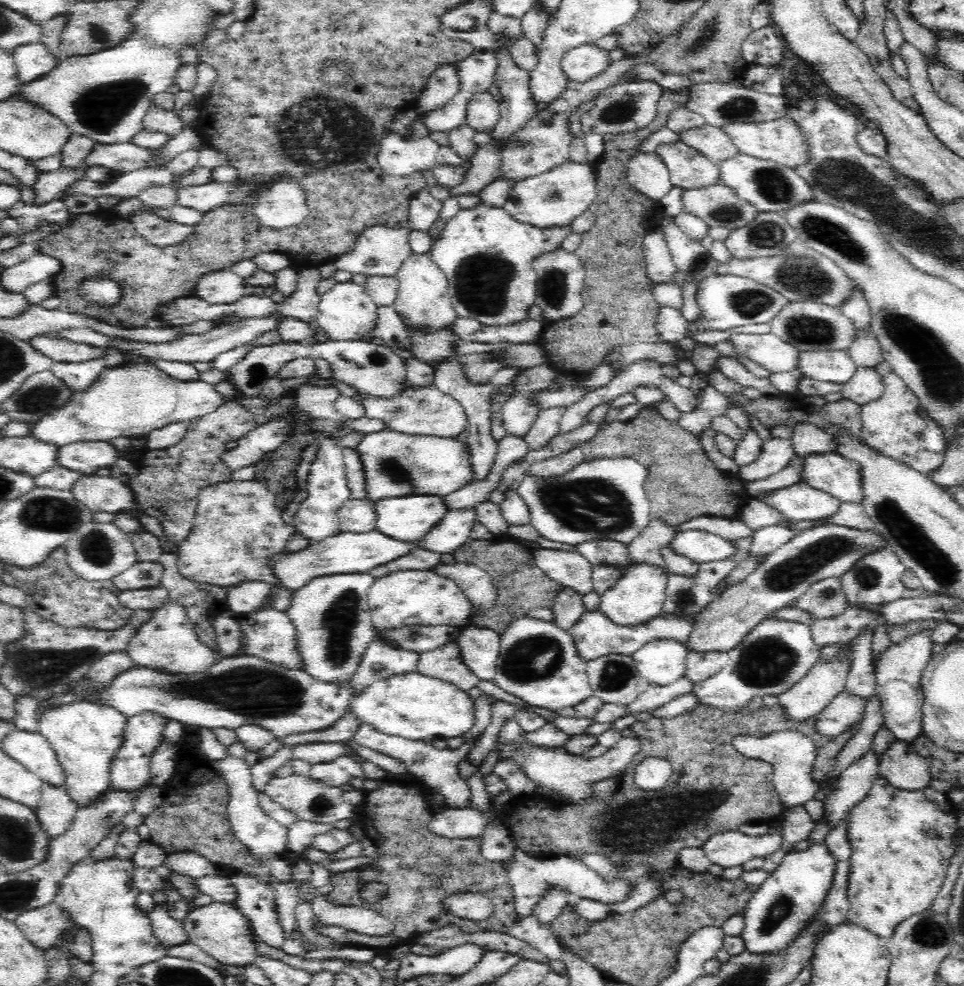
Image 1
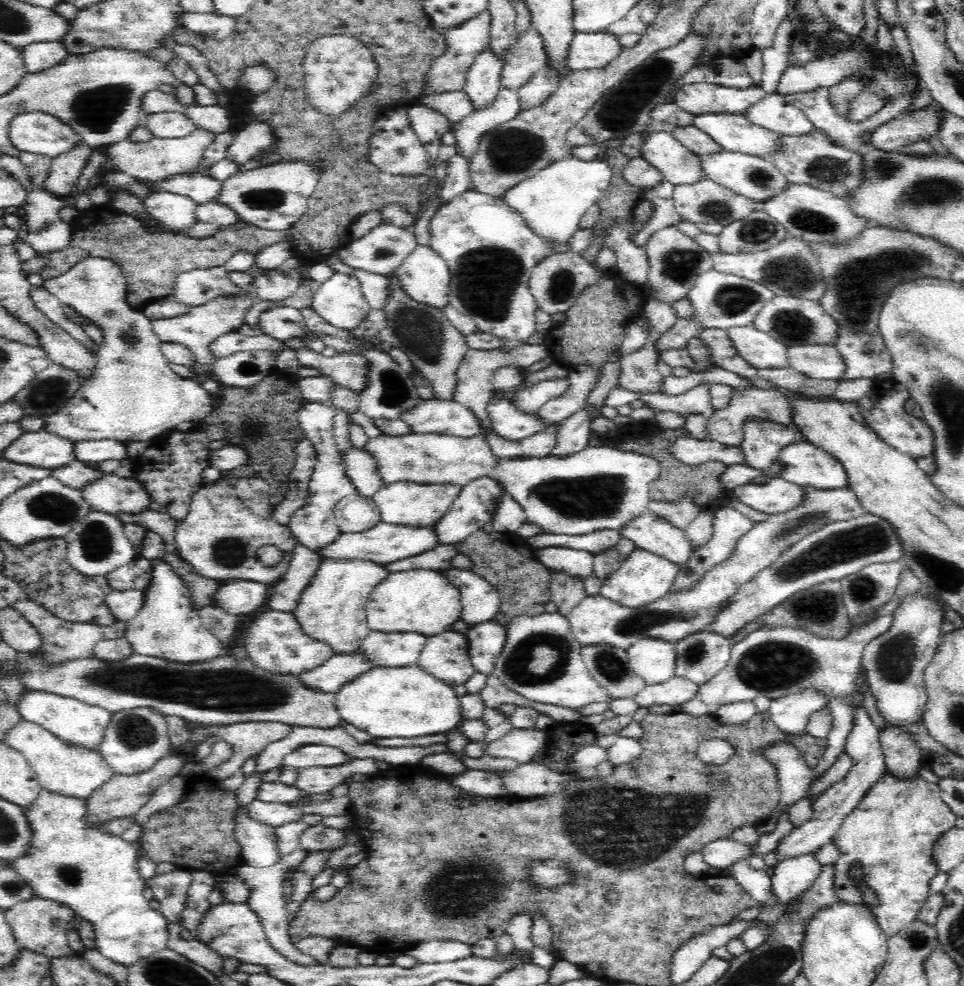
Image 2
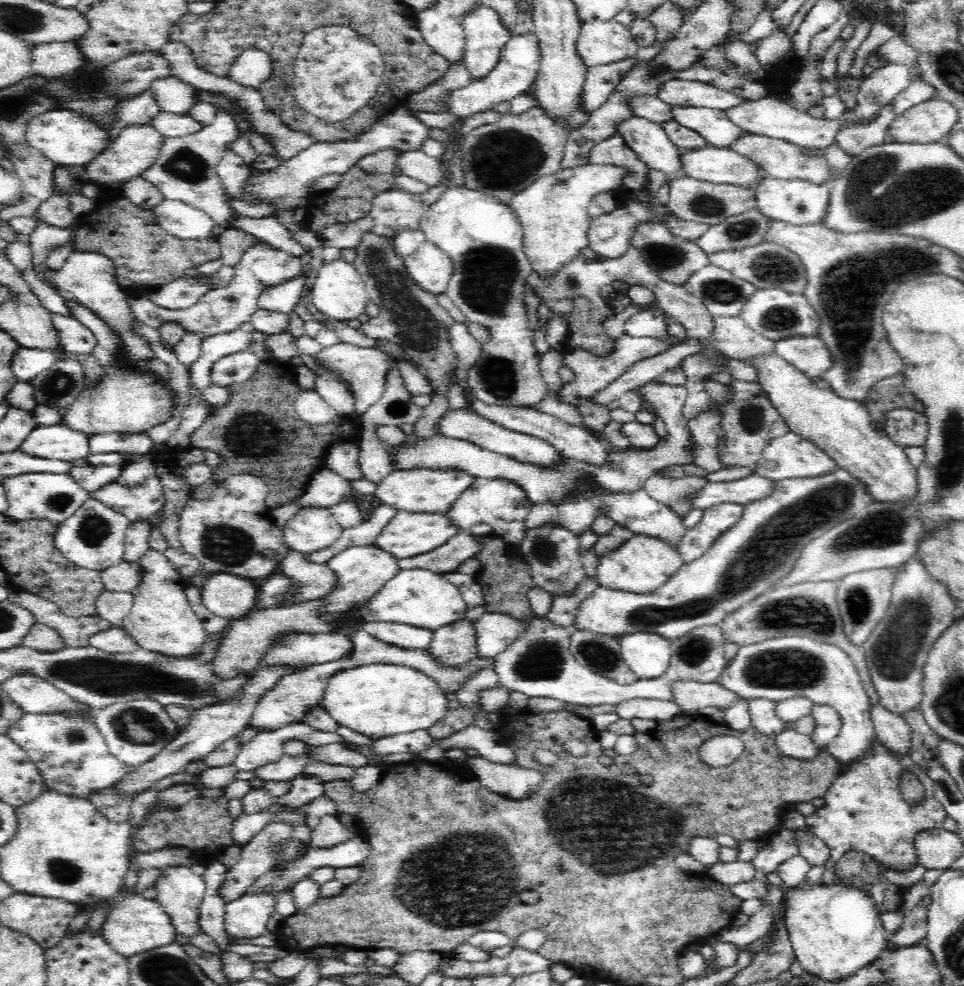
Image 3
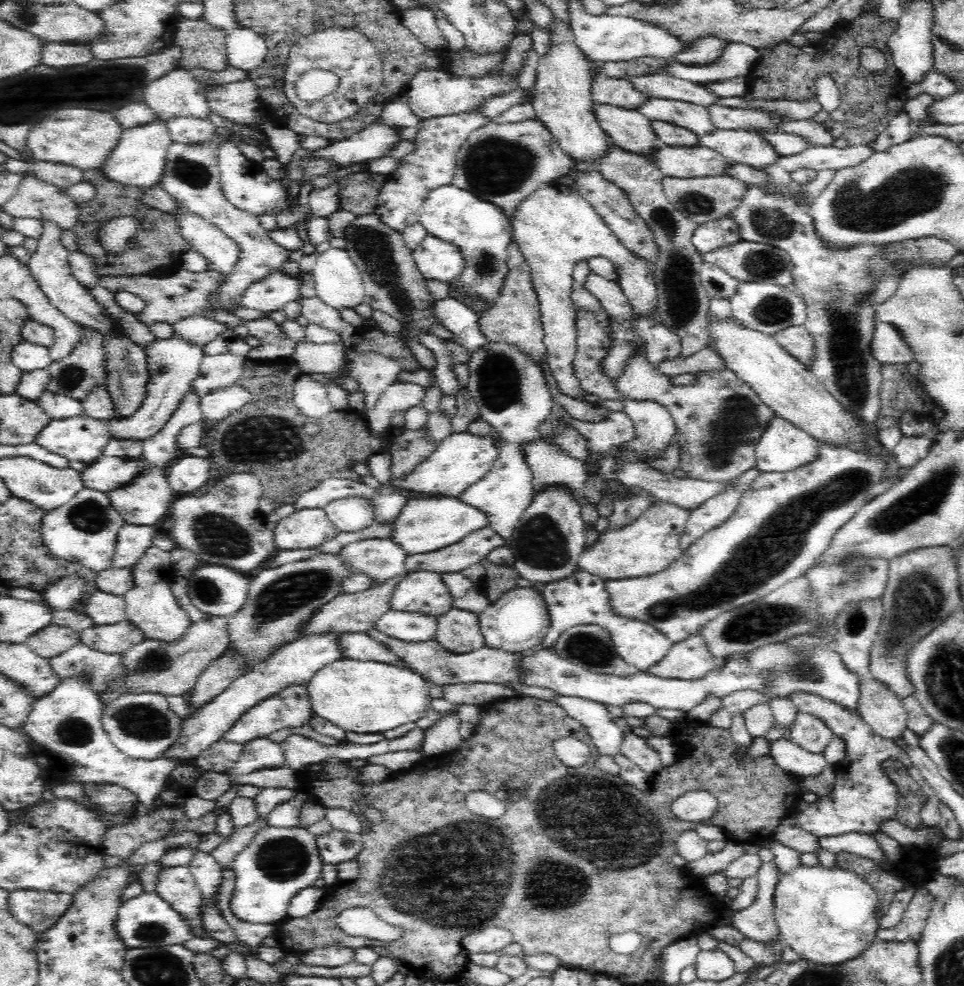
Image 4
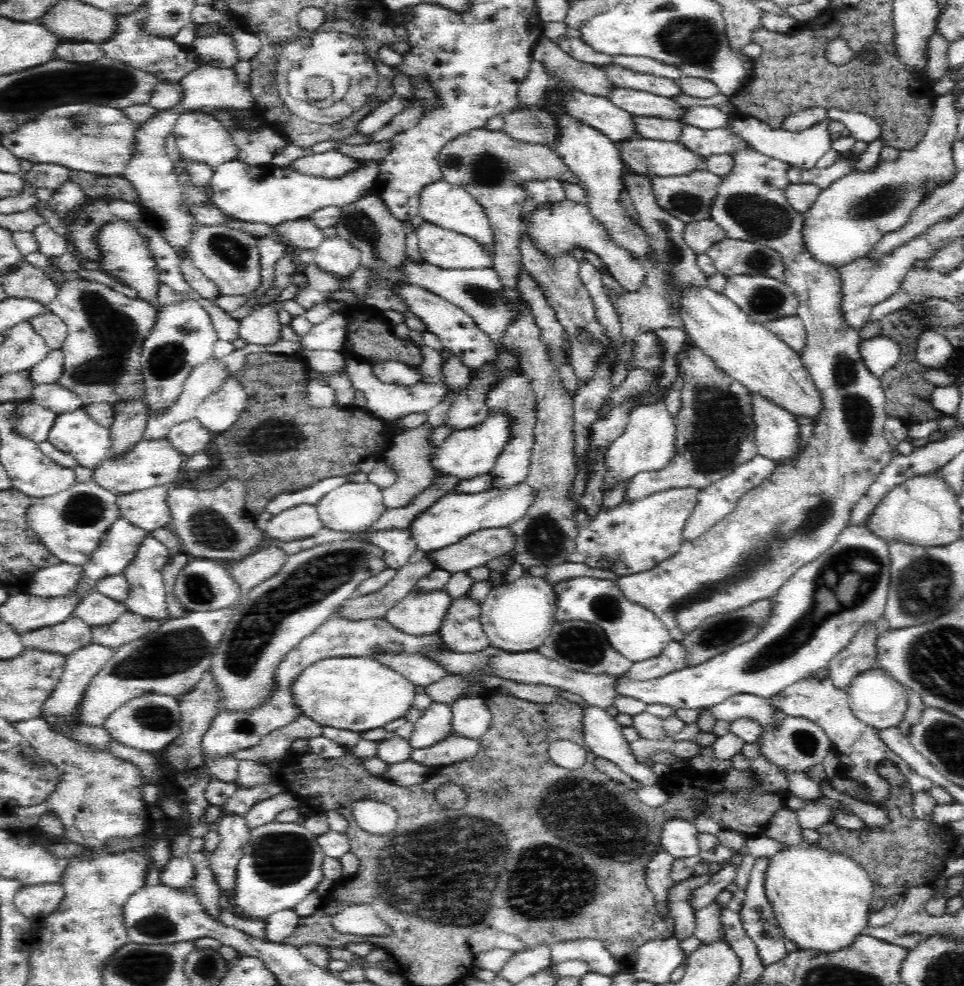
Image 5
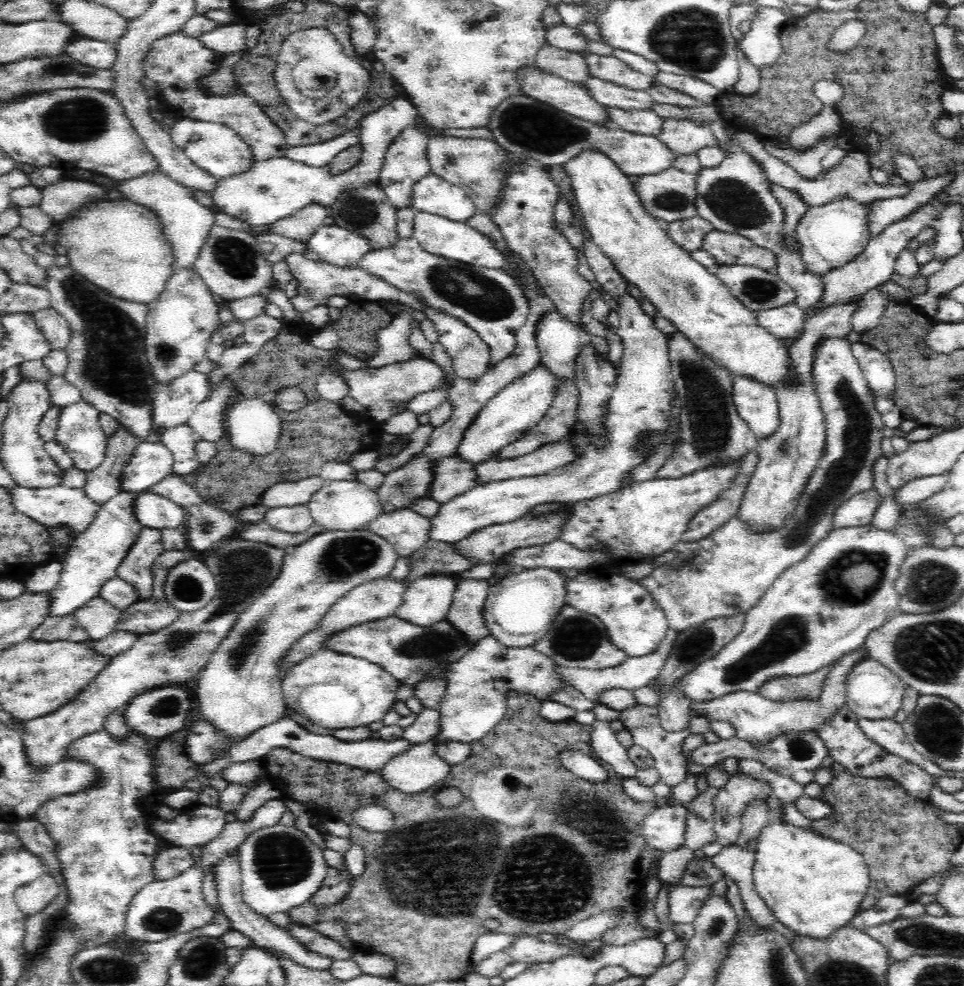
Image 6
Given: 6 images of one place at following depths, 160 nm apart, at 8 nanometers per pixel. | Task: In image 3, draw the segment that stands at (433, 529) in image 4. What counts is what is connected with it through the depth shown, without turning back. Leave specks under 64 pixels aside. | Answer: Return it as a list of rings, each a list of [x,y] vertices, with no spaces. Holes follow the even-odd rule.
[[[398,510],[394,518],[391,518],[385,527],[382,527],[372,543],[375,548],[391,554],[394,558],[402,559],[430,552],[442,546],[442,543],[456,533],[460,532],[451,526],[451,522],[445,514],[418,514],[417,512],[399,512]]]

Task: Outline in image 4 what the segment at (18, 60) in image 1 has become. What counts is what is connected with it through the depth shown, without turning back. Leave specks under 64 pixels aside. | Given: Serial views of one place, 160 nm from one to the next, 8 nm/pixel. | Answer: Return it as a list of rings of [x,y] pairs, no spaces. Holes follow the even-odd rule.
[[[47,43],[41,50],[41,64],[50,68],[70,68],[82,66],[93,59],[88,44]]]

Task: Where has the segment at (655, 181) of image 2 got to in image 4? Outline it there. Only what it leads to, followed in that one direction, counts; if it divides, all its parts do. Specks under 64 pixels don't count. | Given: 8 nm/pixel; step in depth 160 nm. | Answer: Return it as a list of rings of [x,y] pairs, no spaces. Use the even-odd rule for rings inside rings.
[[[550,182],[528,194],[514,212],[514,239],[518,250],[524,256],[531,270],[531,277],[541,306],[541,324],[543,327],[547,363],[562,394],[600,406],[600,401],[588,401],[585,390],[576,378],[573,362],[576,354],[577,310],[570,294],[574,279],[572,273],[579,261],[592,257],[604,257],[616,267],[617,282],[621,286],[633,314],[652,316],[658,312],[658,282],[652,277],[652,268],[644,260],[630,253],[628,249],[610,231],[610,228],[598,216],[588,203],[585,192],[579,183],[564,186]]]

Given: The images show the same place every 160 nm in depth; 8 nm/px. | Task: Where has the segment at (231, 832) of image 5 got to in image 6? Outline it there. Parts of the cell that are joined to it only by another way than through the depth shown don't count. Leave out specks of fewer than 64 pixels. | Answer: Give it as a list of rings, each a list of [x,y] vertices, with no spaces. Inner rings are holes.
[[[230,849],[222,858],[219,858],[211,868],[213,879],[218,893],[218,901],[222,906],[223,913],[231,923],[231,929],[242,932],[246,938],[250,938],[254,945],[260,948],[273,948],[281,952],[281,956],[292,957],[298,963],[316,969],[328,970],[332,966],[332,960],[322,957],[317,953],[310,953],[306,949],[302,949],[302,945],[291,937],[291,934],[283,928],[274,926],[267,920],[267,916],[254,912],[245,902],[241,891],[241,868],[239,851]]]

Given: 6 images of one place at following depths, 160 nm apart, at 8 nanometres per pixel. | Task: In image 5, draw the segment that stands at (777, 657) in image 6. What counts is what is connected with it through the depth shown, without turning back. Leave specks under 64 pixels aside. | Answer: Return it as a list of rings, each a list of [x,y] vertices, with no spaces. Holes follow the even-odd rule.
[[[846,525],[839,534],[838,540],[825,553],[822,553],[810,564],[798,568],[796,574],[782,585],[782,588],[774,596],[776,606],[774,606],[774,614],[772,614],[768,626],[752,642],[736,646],[736,648],[732,648],[724,654],[718,654],[698,666],[672,672],[661,678],[650,680],[622,678],[614,686],[616,697],[634,698],[644,702],[647,706],[662,704],[673,707],[675,711],[680,708],[686,708],[686,710],[704,709],[721,704],[729,697],[738,694],[756,694],[770,700],[781,694],[788,686],[809,678],[814,674],[814,671],[829,668],[829,662],[847,646],[859,626],[868,621],[876,621],[883,616],[891,579],[891,560],[889,549],[886,546],[888,544],[870,534],[865,525]],[[820,588],[831,589],[842,607],[839,611],[829,612],[822,618],[816,618],[816,616],[812,616],[812,608],[818,604],[816,594]]]

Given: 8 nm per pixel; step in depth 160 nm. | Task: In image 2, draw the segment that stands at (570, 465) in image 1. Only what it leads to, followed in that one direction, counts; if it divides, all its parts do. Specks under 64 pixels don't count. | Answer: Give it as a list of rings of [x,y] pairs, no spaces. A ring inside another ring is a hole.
[[[585,405],[582,410],[572,414],[561,424],[561,430],[558,434],[557,445],[551,450],[550,454],[556,458],[564,458],[570,454],[582,452],[590,440],[591,420],[600,416],[600,407],[590,407]]]

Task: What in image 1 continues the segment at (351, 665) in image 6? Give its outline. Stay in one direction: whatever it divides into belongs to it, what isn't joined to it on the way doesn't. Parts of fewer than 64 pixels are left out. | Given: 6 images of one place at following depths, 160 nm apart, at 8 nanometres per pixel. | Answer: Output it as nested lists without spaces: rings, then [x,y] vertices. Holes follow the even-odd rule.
[[[418,671],[377,681],[363,694],[353,698],[350,712],[354,712],[360,721],[369,724],[379,732],[420,741],[431,741],[434,738],[464,737],[470,730],[474,729],[477,720],[475,700],[468,696],[465,690],[460,690],[454,684],[436,677],[422,675]]]

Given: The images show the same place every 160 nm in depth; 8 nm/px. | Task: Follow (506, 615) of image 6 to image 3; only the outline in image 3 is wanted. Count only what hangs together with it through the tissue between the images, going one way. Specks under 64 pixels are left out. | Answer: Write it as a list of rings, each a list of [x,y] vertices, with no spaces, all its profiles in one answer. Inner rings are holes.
[[[487,612],[474,623],[477,658],[493,660],[523,631],[527,621]]]

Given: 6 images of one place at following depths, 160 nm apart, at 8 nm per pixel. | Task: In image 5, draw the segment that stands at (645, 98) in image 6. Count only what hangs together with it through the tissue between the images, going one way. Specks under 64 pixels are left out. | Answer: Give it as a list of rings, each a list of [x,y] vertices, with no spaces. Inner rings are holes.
[[[620,87],[614,88],[608,98],[635,116],[666,118],[682,125],[686,122],[684,118],[688,114],[688,107],[678,104],[672,98]]]

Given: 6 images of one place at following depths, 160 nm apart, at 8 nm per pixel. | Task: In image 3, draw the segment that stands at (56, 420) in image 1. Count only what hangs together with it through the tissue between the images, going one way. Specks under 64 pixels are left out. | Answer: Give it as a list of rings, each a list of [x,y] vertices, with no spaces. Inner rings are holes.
[[[38,217],[37,220],[36,230],[32,234],[29,234],[29,246],[30,251],[32,251],[32,265],[34,265],[34,271],[36,271],[39,280],[43,280],[45,284],[55,289],[66,299],[73,299],[75,302],[79,302],[79,304],[85,306],[88,310],[91,310],[110,329],[112,335],[118,337],[118,341],[120,341],[113,356],[115,363],[103,367],[102,378],[99,378],[99,381],[93,387],[85,387],[84,390],[81,390],[81,393],[74,399],[74,402],[71,402],[70,406],[62,414],[61,425],[74,432],[81,432],[82,434],[88,435],[110,434],[112,432],[119,432],[120,434],[142,434],[142,432],[148,432],[152,428],[156,428],[156,426],[168,422],[176,414],[178,397],[168,387],[168,381],[160,377],[158,371],[154,371],[154,369],[148,367],[150,366],[150,362],[154,362],[158,358],[156,358],[156,353],[152,349],[150,340],[146,336],[143,336],[143,334],[137,332],[141,322],[139,322],[138,317],[136,317],[136,314],[130,308],[130,302],[128,302],[130,300],[130,294],[118,283],[117,267],[114,265],[114,262],[104,254],[72,252],[56,274],[48,275],[46,266],[48,255],[50,252],[66,246],[68,242],[72,242],[74,228],[70,228],[70,226],[68,228],[52,226],[43,222]]]

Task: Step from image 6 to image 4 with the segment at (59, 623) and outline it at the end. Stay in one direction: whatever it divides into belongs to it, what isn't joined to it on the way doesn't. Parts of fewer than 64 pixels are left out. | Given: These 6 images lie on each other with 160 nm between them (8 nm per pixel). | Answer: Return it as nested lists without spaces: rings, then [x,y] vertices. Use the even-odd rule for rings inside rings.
[[[50,623],[31,634],[24,643],[30,647],[32,652],[47,659],[80,642],[79,635],[71,632],[69,628]]]

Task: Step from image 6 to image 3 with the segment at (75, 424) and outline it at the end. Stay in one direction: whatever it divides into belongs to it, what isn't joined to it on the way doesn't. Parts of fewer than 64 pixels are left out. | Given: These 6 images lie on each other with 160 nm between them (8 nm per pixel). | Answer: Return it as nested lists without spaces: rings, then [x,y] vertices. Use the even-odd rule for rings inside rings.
[[[61,423],[40,426],[30,431],[18,449],[29,456],[74,462],[89,455],[88,437],[88,434],[74,432]]]

